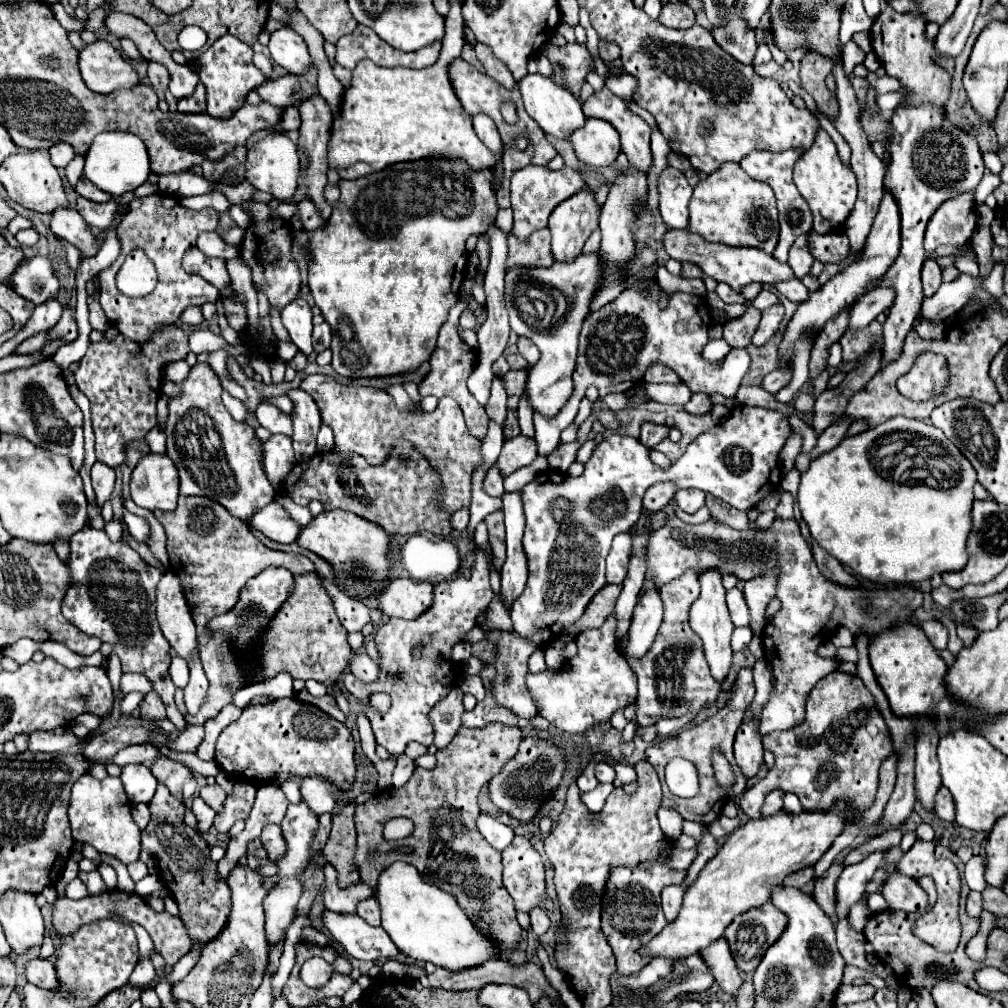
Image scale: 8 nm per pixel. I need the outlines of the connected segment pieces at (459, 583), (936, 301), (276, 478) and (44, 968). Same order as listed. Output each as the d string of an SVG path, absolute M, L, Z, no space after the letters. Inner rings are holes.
M476 546L474 556L476 558L470 568L470 576L438 582L434 586L432 606L426 612L422 612L416 620L388 618L388 622L376 628L374 642L380 652L380 678L376 682L364 684L358 678L354 678L352 672L344 672L342 676L346 690L350 690L352 696L366 704L364 712L372 722L376 742L382 744L392 756L402 754L404 746L410 740L422 742L424 746L432 744L434 732L428 720L428 712L436 702L440 702L446 696L446 686L454 684L458 680L458 674L462 672L462 666L450 660L450 648L456 642L460 642L462 636L476 624L478 612L488 608L494 596L490 588L490 556L482 546ZM418 642L424 644L424 650L418 660L412 660L410 648ZM374 692L386 692L392 698L392 706L384 716L372 712L368 706L368 696Z
M962 274L960 278L956 278L950 284L942 282L934 296L924 298L918 320L942 322L948 316L958 314L964 308L964 304L968 302L968 298L972 296L976 286L978 286L978 278L970 278L966 274Z
M276 434L276 436L270 436L268 442L264 442L264 468L274 488L282 486L282 482L286 480L294 464L296 464L296 458L294 458L290 436Z
M32 960L26 964L26 978L30 984L36 984L40 988L56 988L56 972L54 964L48 960Z

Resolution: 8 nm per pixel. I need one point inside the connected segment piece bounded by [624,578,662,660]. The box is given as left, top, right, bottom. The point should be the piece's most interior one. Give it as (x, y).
(647, 618)

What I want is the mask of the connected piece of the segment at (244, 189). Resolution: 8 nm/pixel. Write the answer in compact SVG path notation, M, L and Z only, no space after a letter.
M245 180L237 186L227 186L216 184L213 191L218 191L224 194L230 204L240 205L242 202L253 200L253 186Z

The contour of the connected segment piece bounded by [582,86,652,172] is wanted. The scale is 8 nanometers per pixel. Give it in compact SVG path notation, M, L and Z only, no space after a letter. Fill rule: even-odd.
M606 86L594 92L588 100L582 102L584 116L600 118L610 122L622 142L622 150L626 152L632 166L648 172L652 154L650 154L650 126L628 108L628 102L612 94Z

